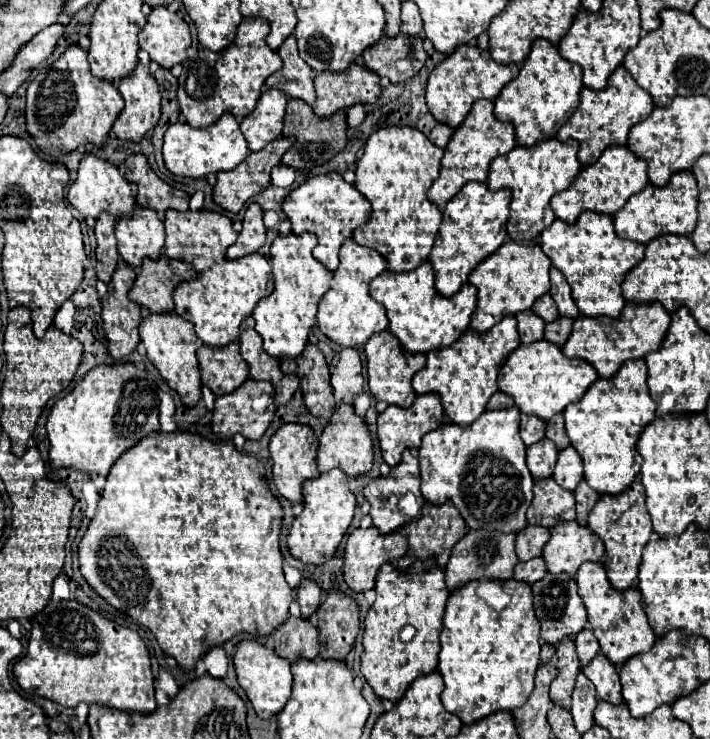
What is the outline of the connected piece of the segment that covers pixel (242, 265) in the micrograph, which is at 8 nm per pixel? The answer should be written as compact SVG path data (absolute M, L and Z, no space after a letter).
M252 253L240 259L224 259L222 263L214 263L208 271L200 273L196 279L188 283L180 283L174 297L174 311L194 325L196 335L212 347L222 347L238 339L238 327L252 313L256 303L270 295L274 289L272 269L264 255Z

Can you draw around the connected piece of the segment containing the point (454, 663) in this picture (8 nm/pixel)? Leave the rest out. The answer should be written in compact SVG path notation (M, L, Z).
M508 579L508 581L474 580L472 583L466 583L464 587L452 591L448 597L448 603L446 603L440 647L442 649L440 649L438 669L444 677L442 705L446 711L458 715L462 723L474 723L490 713L496 713L502 709L514 711L516 707L524 705L526 699L530 697L530 693L534 691L534 673L540 665L540 623L534 615L530 583L518 583L516 579Z

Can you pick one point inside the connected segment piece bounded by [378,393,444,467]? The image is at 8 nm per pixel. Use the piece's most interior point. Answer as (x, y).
(398, 428)

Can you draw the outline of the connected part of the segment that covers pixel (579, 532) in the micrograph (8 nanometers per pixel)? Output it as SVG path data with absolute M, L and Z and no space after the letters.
M576 519L572 523L558 523L550 533L552 537L542 553L550 573L566 571L574 575L584 561L604 559L602 541L590 531L590 527L580 525Z

